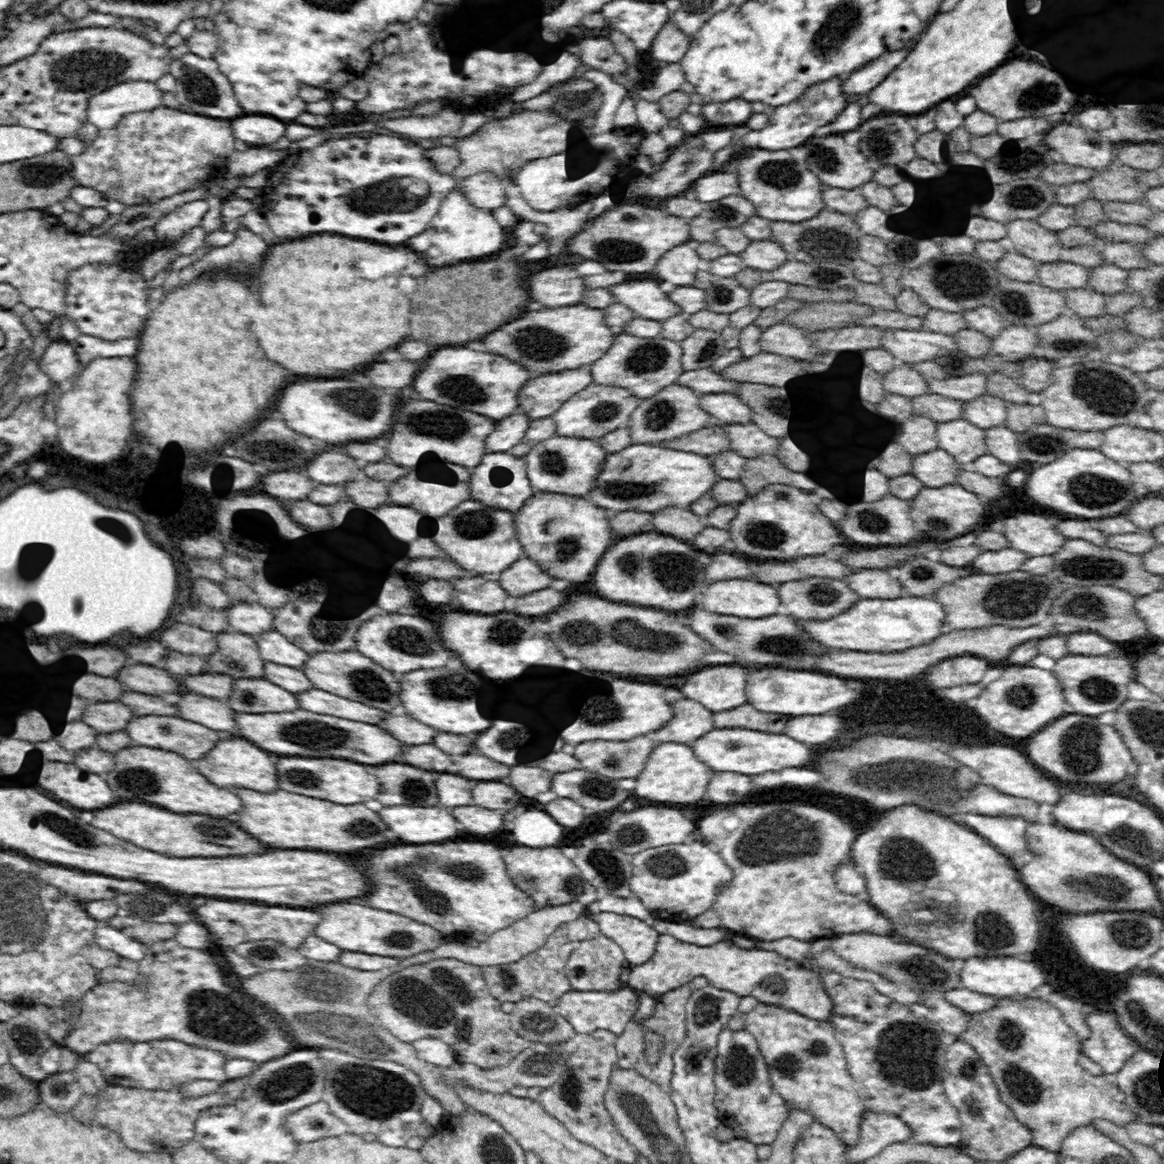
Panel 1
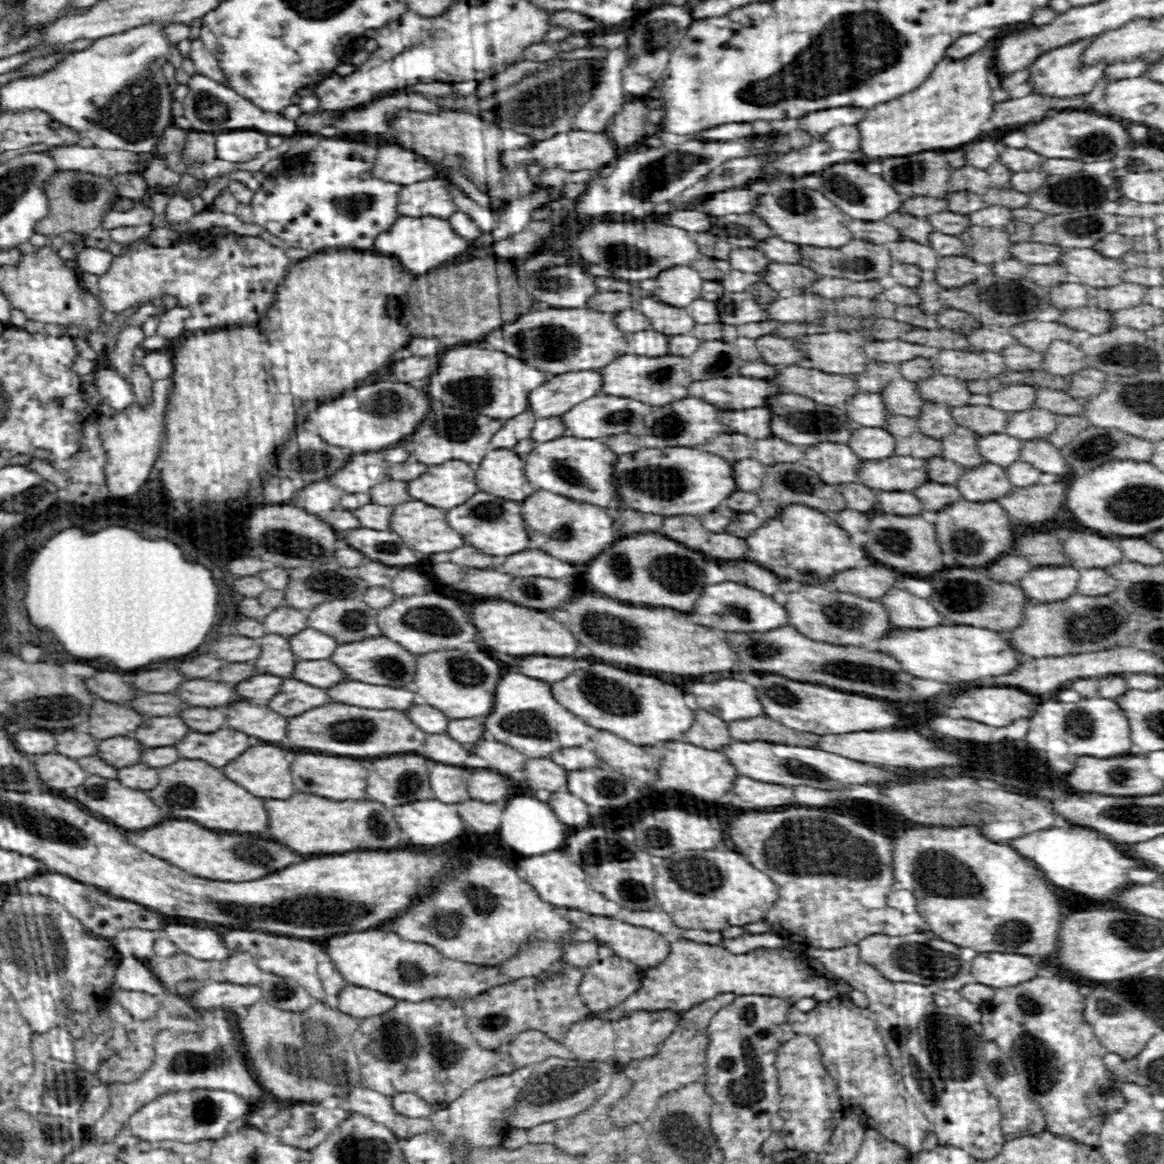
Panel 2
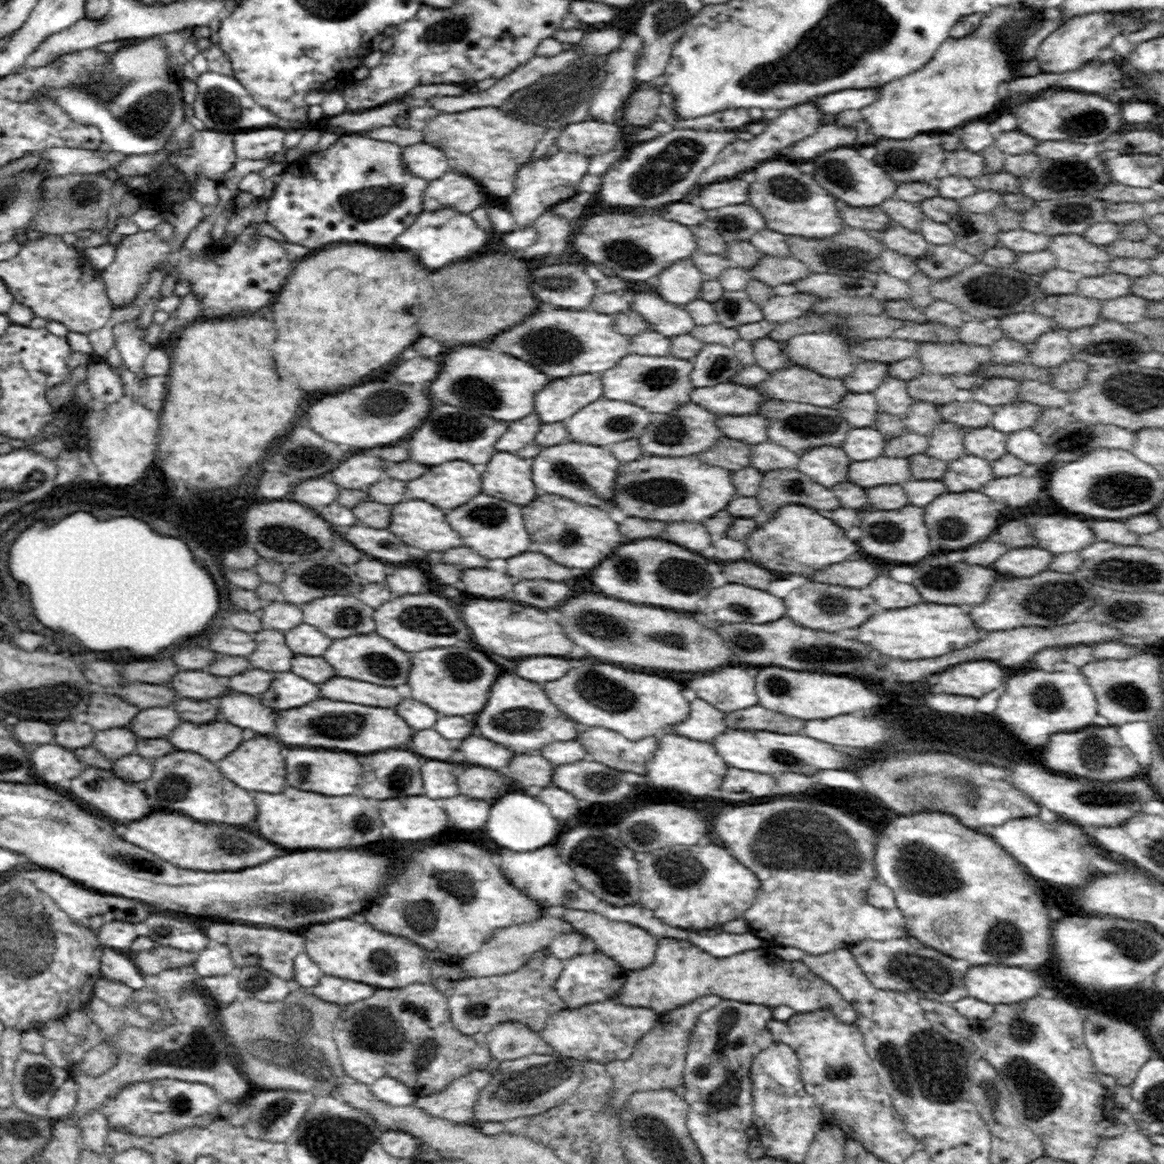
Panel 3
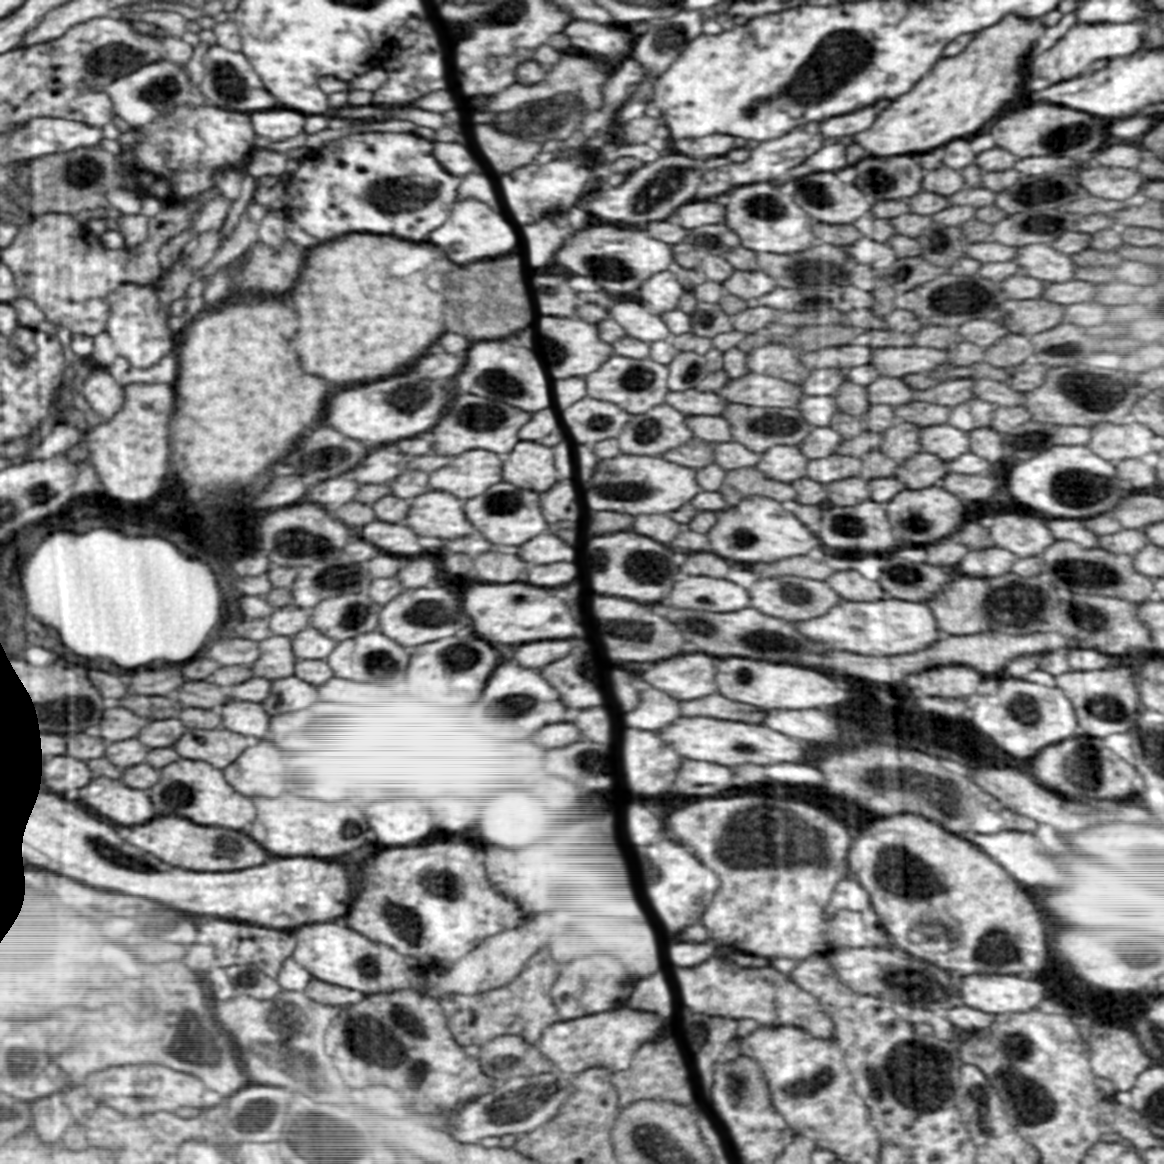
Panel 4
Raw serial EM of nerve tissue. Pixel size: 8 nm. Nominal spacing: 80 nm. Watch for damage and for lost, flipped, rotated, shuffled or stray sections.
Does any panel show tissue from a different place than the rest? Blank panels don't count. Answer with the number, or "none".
none

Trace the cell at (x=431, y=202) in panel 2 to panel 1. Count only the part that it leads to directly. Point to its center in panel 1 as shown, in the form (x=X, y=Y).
(x=484, y=191)

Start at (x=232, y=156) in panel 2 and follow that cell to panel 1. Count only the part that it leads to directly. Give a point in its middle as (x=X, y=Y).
(x=254, y=131)

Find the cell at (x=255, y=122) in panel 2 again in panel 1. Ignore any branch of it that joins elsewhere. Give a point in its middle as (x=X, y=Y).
(x=205, y=89)

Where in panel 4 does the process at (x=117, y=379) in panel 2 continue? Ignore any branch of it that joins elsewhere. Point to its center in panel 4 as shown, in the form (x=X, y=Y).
(x=100, y=389)

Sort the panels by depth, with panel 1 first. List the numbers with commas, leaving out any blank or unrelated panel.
1, 4, 3, 2

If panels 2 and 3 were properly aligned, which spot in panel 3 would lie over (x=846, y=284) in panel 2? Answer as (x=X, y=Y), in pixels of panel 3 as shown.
(x=848, y=281)

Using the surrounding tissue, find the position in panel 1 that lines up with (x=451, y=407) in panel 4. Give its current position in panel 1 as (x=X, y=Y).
(x=419, y=416)

